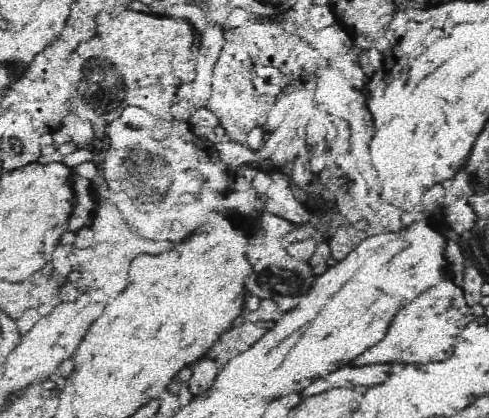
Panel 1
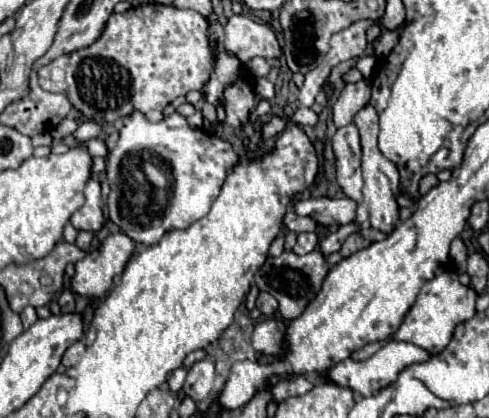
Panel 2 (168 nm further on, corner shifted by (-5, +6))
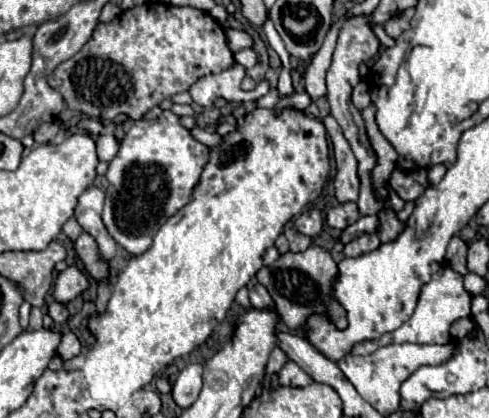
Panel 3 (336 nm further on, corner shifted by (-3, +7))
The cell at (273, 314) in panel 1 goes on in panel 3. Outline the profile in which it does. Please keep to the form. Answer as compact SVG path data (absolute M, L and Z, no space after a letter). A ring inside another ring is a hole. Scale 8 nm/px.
M255 284L255 288L249 292L249 298L251 298L253 308L257 308L257 310L265 310L265 308L273 306L273 300L271 300L269 292L261 284Z

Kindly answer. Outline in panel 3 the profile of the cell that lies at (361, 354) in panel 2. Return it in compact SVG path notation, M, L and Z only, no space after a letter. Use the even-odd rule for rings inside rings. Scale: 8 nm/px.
M441 268L437 274L433 274L437 278L433 278L431 282L427 282L421 288L419 294L419 302L417 308L413 312L413 316L395 332L386 333L383 339L365 341L358 344L358 355L366 356L377 350L381 342L384 344L388 341L388 345L393 342L417 342L417 344L449 344L451 342L451 334L449 328L455 320L471 316L471 294L463 288L463 276L453 272L451 268Z

